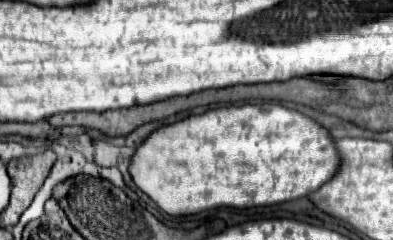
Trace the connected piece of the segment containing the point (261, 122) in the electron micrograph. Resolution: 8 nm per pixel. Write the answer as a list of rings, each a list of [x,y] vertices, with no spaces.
[[[264,102],[238,108],[222,106],[158,128],[136,148],[130,174],[134,184],[166,214],[188,216],[218,206],[254,208],[306,198],[332,180],[338,174],[340,164],[342,156],[326,126],[298,110],[284,108],[276,102]]]

